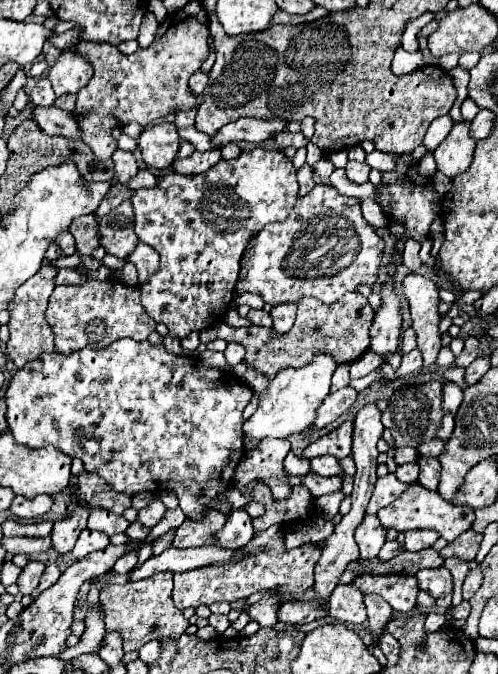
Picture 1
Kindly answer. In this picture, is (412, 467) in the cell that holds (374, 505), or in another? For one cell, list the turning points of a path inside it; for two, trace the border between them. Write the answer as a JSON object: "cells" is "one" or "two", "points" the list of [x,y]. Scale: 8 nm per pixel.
{"cells":"two","points":[[395,474],[399,478],[400,482],[412,484]]}

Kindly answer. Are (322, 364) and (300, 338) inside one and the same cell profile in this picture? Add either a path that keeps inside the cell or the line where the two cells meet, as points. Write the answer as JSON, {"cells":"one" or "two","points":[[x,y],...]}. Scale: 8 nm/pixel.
{"cells":"two","points":[[269,379],[274,378],[282,370],[306,366],[306,364],[309,364],[314,359],[317,353],[331,355],[339,365]]}

